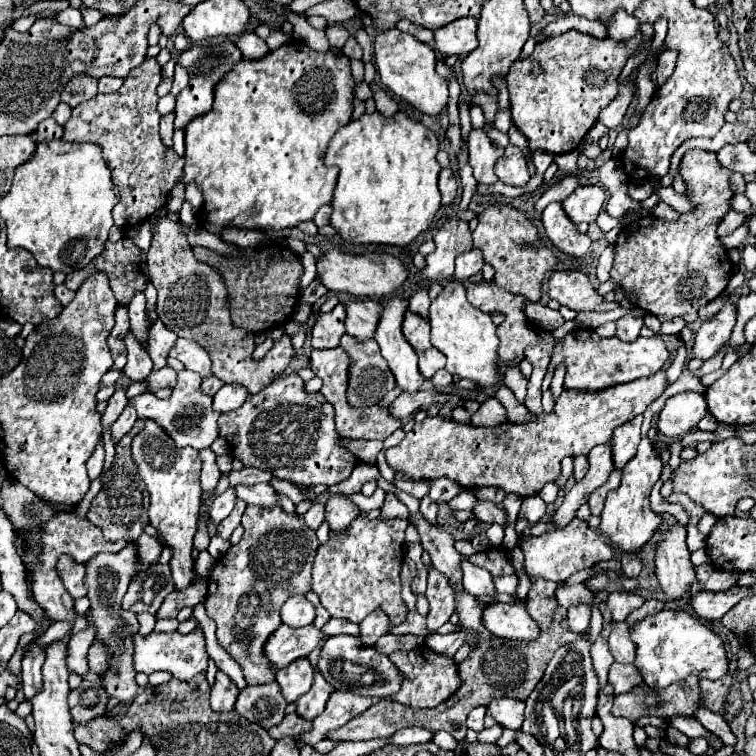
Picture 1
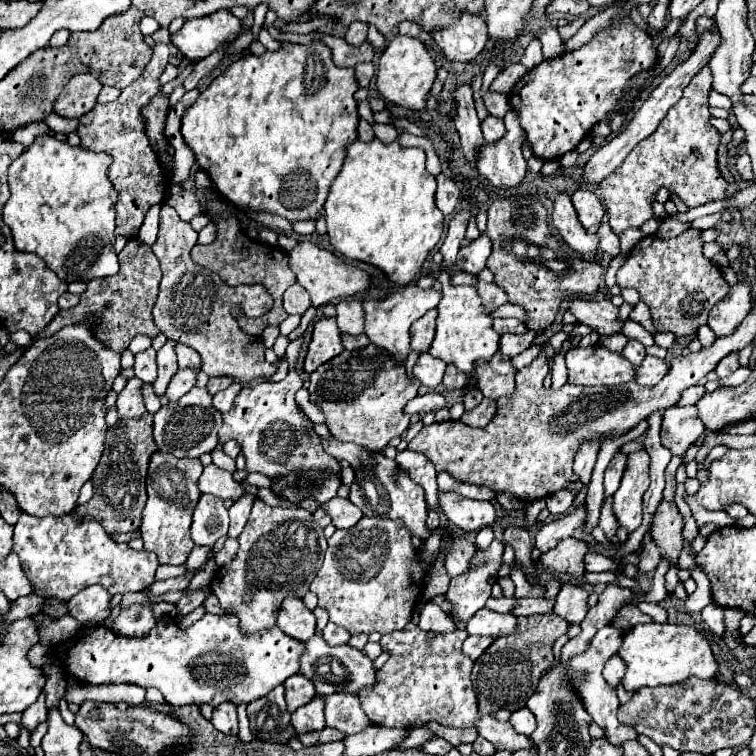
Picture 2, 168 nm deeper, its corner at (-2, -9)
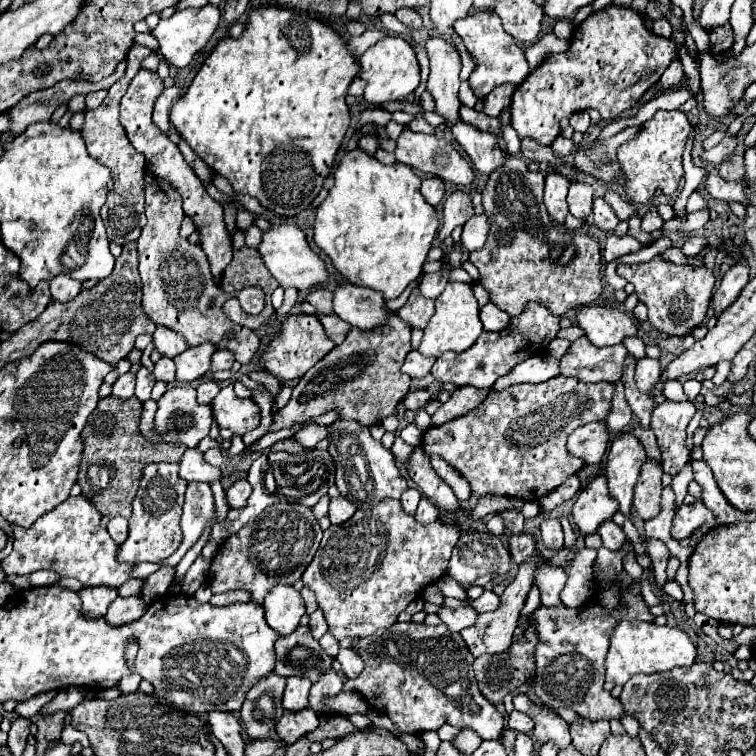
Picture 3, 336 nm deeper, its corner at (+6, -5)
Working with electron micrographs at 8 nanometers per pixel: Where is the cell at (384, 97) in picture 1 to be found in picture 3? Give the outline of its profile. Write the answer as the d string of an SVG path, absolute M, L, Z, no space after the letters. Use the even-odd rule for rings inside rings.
M404 127L404 131L400 133L398 141L396 141L396 151L394 151L396 161L412 165L418 171L424 173L432 173L436 177L440 177L442 181L452 181L456 185L470 185L474 179L474 171L468 165L468 161L456 151L456 147L452 143L448 143L446 139L438 139L434 135L424 135L424 133L416 133L410 127Z

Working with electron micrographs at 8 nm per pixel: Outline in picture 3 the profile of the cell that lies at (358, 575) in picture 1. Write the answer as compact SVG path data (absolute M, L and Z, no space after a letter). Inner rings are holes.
M380 501L368 511L358 509L346 523L330 525L324 531L318 553L302 575L304 587L308 587L324 611L330 633L334 637L364 637L376 629L390 627L396 623L400 611L404 611L426 585L438 581L446 575L452 549L460 537L458 527L434 521L430 525L420 525L412 515L406 515L400 501Z

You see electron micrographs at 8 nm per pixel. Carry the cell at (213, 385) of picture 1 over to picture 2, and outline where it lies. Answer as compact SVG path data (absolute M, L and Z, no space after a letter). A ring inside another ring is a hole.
M212 377L212 379L208 381L208 393L210 393L210 395L216 395L218 391L226 389L226 387L232 385L232 383L234 383L232 377Z

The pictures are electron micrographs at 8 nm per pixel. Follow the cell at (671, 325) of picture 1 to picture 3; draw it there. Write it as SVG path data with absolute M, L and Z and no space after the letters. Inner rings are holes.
M584 305L578 309L578 325L586 331L590 343L598 347L616 345L628 335L636 335L636 323L628 313L606 305Z

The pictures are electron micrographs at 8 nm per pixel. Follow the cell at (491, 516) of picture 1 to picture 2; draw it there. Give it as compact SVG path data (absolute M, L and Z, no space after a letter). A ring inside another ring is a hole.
M438 491L438 501L448 521L464 531L476 531L496 521L494 505L490 501L474 501L460 497L458 493L442 493L442 491Z

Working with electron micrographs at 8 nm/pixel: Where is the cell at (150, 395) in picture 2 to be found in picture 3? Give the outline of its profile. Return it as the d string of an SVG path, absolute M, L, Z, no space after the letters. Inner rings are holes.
M148 399L142 403L142 435L148 437L148 441L156 443L158 437L152 433L152 423L154 423L154 413L156 413L156 401Z

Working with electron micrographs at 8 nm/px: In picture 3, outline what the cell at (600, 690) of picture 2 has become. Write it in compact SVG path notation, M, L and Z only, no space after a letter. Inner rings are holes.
M622 573L614 589L596 595L588 605L578 609L568 609L560 605L558 609L538 607L534 619L538 625L538 649L536 649L536 675L534 675L534 693L544 705L554 709L572 709L588 721L600 719L620 719L624 715L622 705L608 691L604 691L604 659L608 653L610 635L622 619L644 619L652 621L654 615L648 613L646 603L640 597L628 593L628 587L634 579Z

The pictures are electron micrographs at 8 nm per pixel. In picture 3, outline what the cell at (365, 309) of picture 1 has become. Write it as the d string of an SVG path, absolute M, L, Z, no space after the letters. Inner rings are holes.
M326 287L312 289L312 291L306 295L306 301L310 301L310 303L316 307L316 313L318 313L318 315L334 315L332 299L334 299L334 293L328 291Z

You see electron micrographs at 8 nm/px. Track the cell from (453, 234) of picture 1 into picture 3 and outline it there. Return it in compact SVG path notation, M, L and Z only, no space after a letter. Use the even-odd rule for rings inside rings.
M460 191L452 193L444 201L444 223L438 233L438 239L446 239L454 231L454 227L464 225L472 215L474 215L474 211L472 211L472 203L470 203L470 195L460 193Z

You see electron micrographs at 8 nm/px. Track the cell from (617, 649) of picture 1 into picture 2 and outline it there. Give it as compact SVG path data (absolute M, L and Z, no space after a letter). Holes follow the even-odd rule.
M614 655L614 657L606 663L606 667L604 667L604 679L606 679L606 683L612 685L612 687L618 687L618 685L620 685L624 673L626 673L626 665L624 665L624 661L620 661L618 655Z

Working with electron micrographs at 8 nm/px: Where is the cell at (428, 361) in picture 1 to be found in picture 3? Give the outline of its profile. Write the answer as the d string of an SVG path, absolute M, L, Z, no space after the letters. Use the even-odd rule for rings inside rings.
M410 351L406 355L404 365L402 365L402 373L410 375L410 377L416 377L416 379L422 379L430 373L432 363L434 363L432 357L424 357L420 351Z

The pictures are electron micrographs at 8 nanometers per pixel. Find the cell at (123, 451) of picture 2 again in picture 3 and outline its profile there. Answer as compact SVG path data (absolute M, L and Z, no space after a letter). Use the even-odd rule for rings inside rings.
M106 397L100 399L98 409L94 409L94 413L90 415L86 433L84 433L84 455L82 455L82 465L80 465L80 473L78 473L78 485L82 487L82 495L94 503L94 507L100 511L102 517L130 517L132 513L132 499L136 495L138 489L138 481L142 477L142 465L146 463L154 463L154 461L170 461L170 463L180 463L182 453L186 449L182 449L182 445L156 445L146 441L146 437L140 433L140 413L142 413L142 403L138 397L132 397L130 401L118 401L114 397Z

